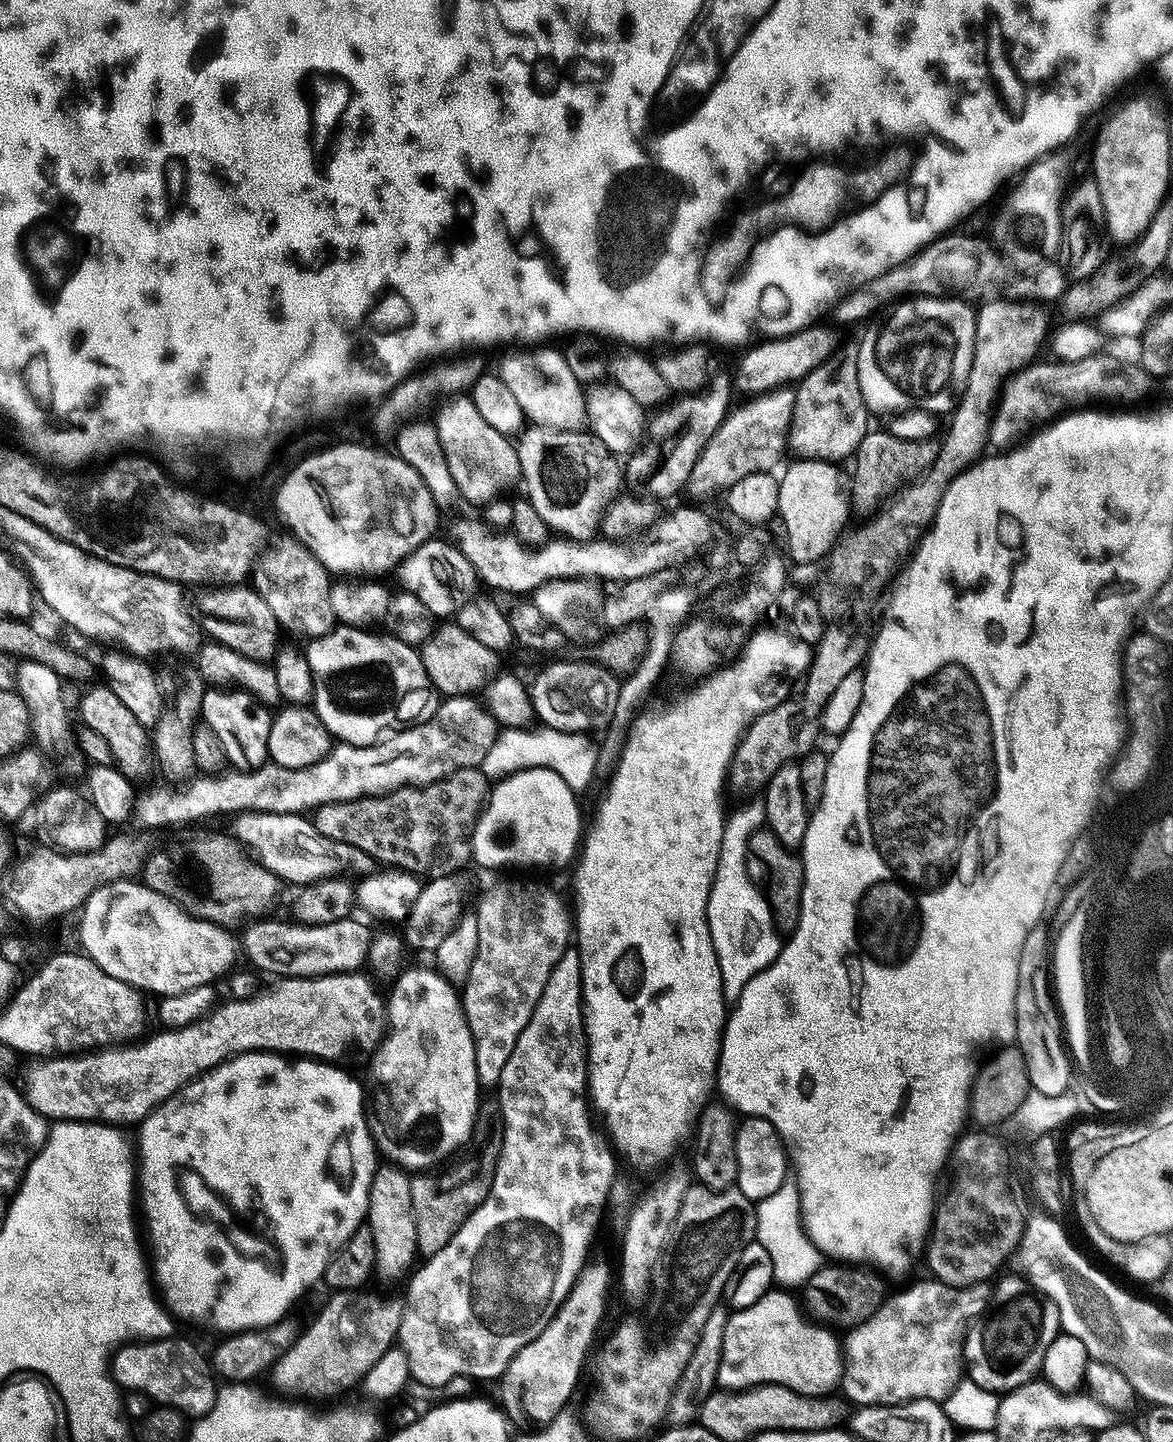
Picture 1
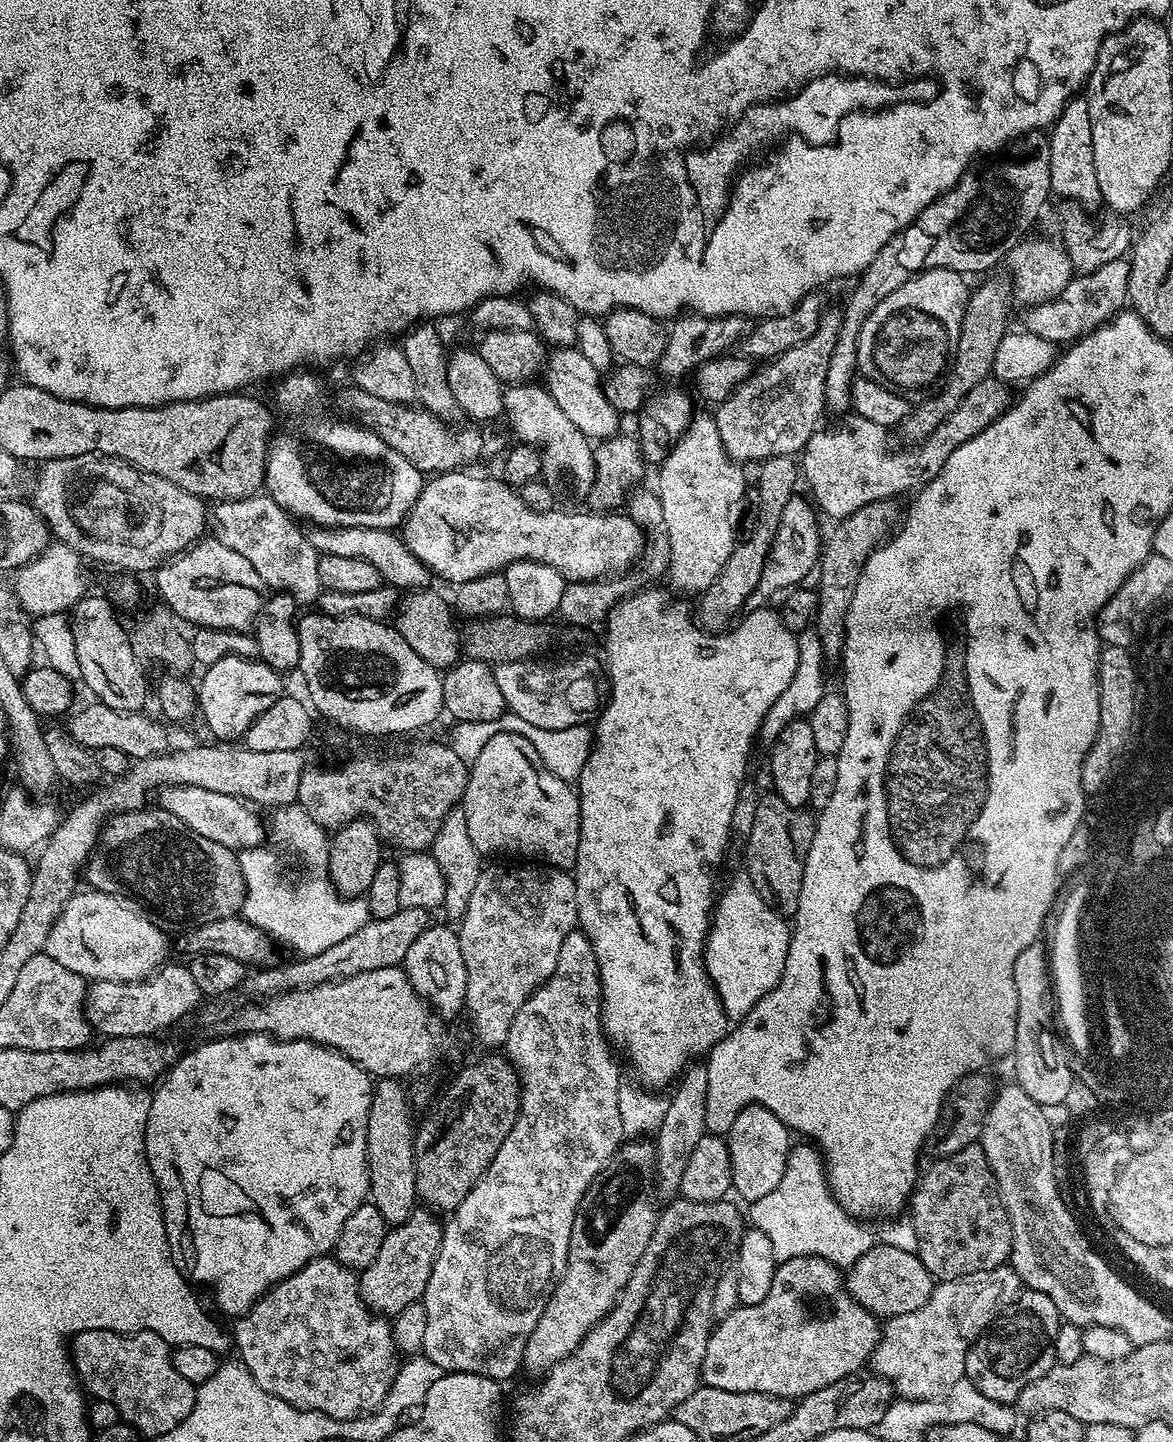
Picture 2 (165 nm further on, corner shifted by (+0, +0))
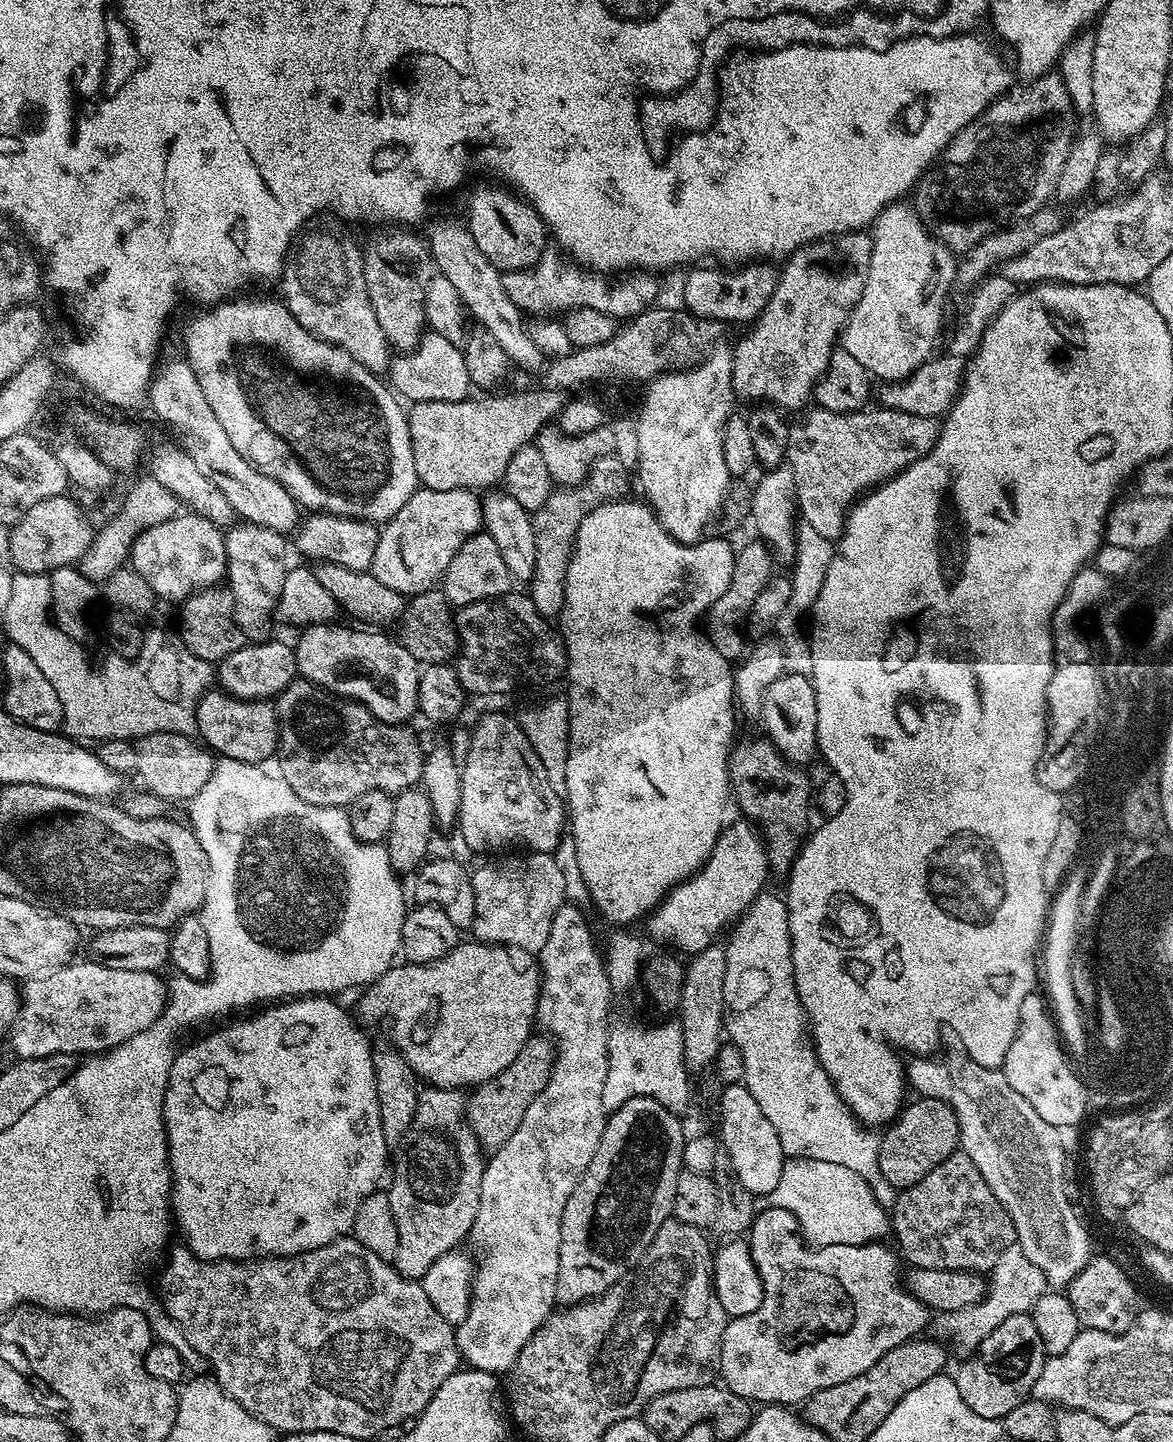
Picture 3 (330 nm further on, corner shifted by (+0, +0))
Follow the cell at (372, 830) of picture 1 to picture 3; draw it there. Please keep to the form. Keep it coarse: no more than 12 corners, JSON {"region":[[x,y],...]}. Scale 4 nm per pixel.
{"region":[[303,678],[275,697],[278,775],[344,808],[421,783],[408,726]]}

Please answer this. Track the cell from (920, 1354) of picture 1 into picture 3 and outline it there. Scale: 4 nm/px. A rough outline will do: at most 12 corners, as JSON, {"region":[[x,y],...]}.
{"region":[[1015,1247],[992,1268],[987,1296],[941,1319],[951,1351],[971,1356],[1006,1318],[1049,1288]]}

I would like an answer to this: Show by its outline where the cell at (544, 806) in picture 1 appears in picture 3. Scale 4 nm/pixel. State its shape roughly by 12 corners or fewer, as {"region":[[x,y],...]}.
{"region":[[519,719],[462,756],[459,839],[555,853],[566,804]]}

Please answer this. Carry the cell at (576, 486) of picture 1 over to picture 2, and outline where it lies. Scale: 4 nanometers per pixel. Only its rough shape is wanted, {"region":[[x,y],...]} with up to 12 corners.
{"region":[[539,383],[510,384],[503,415],[539,450],[539,479],[561,501],[596,477],[588,437]]}

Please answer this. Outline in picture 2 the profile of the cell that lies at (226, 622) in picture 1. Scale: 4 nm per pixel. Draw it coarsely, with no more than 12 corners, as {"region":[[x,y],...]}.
{"region":[[215,538],[155,569],[192,626],[248,632],[266,586]]}

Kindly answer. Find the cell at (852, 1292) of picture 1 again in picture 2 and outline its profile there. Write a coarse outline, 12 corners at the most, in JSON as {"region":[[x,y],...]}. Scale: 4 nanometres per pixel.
{"region":[[879,1242],[844,1290],[877,1318],[926,1306],[934,1277],[914,1252]]}

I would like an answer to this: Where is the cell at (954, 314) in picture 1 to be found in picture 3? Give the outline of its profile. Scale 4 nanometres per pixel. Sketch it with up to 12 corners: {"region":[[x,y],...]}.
{"region":[[908,202],[871,229],[842,346],[905,380],[956,282],[957,253]]}

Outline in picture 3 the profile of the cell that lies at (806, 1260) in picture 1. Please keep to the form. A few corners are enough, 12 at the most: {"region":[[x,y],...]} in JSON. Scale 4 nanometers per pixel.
{"region":[[785,1159],[767,1207],[809,1245],[880,1242],[890,1212],[850,1166]]}

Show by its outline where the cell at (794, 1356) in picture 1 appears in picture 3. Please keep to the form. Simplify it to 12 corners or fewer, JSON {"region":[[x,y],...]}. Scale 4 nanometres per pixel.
{"region":[[746,1239],[764,1297],[729,1319],[723,1387],[803,1405],[917,1339],[887,1243]]}

